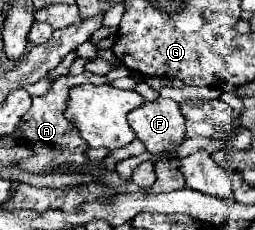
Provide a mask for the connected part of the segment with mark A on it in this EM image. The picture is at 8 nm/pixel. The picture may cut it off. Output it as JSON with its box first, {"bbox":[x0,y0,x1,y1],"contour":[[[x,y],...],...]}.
{"bbox":[20,72,140,172],"contour":[[[82,72],[78,76],[62,76],[55,81],[50,92],[44,96],[34,96],[32,98],[32,108],[30,112],[24,116],[24,122],[20,122],[20,130],[22,130],[22,142],[33,148],[36,156],[32,158],[24,158],[20,160],[20,168],[28,170],[28,172],[64,172],[62,166],[66,164],[86,164],[88,158],[84,156],[84,150],[88,148],[86,142],[80,138],[80,134],[76,134],[76,130],[72,130],[72,126],[68,126],[68,120],[62,116],[64,106],[68,100],[68,90],[76,84],[110,84],[118,89],[134,90],[134,87],[140,83],[132,77],[125,77],[109,81],[105,76],[98,76],[92,72]]]}

